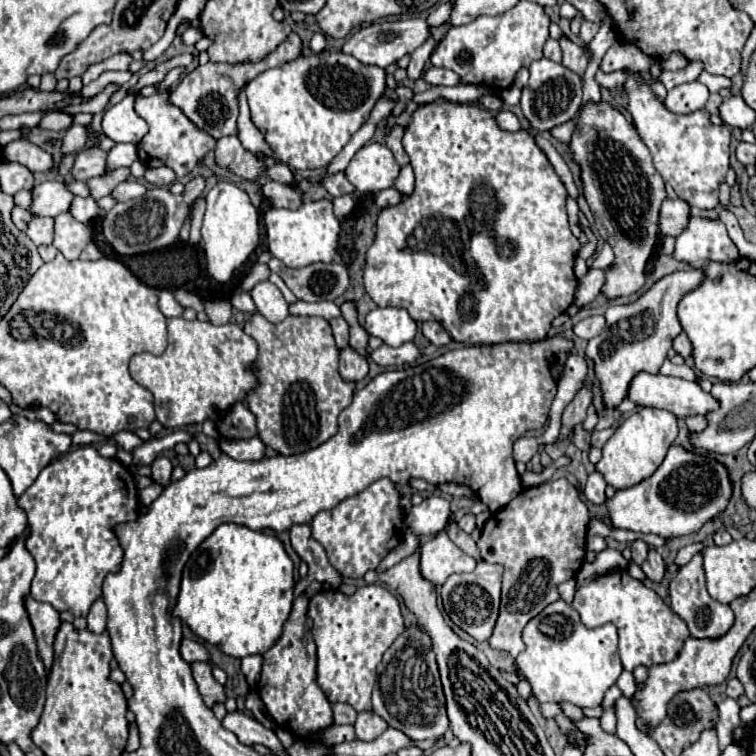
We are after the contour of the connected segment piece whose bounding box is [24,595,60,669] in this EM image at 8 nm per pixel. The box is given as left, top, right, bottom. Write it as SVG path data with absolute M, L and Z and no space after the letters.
M26 595L24 603L26 603L26 611L28 611L28 617L30 617L30 623L34 627L38 653L40 653L46 669L50 669L52 659L54 659L54 649L52 649L54 633L58 631L58 625L60 625L58 611L52 605L34 601L30 595Z

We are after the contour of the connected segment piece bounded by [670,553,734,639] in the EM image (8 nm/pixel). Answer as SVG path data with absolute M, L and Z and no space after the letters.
M696 553L688 565L680 567L676 577L670 581L670 607L674 609L674 613L678 613L688 623L690 635L694 639L718 639L728 633L728 629L732 627L732 621L734 621L732 609L728 605L718 603L716 599L712 599L708 595L700 553Z

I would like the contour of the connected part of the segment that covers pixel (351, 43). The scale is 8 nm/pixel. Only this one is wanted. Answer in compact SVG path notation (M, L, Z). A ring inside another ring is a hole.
M398 19L398 21L372 23L368 27L358 29L356 33L352 33L348 37L348 41L344 43L342 51L348 55L354 55L364 65L378 65L378 67L386 69L388 65L396 63L402 55L414 53L414 49L418 49L428 39L428 35L434 35L434 39L442 39L448 29L450 29L450 25L446 25L446 23L440 27L428 27L426 19Z

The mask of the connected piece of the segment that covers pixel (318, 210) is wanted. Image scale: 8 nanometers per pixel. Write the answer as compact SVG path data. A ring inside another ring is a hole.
M312 201L298 209L272 209L264 215L266 241L270 253L286 267L306 267L312 263L330 263L338 254L340 223L332 213L330 201Z

